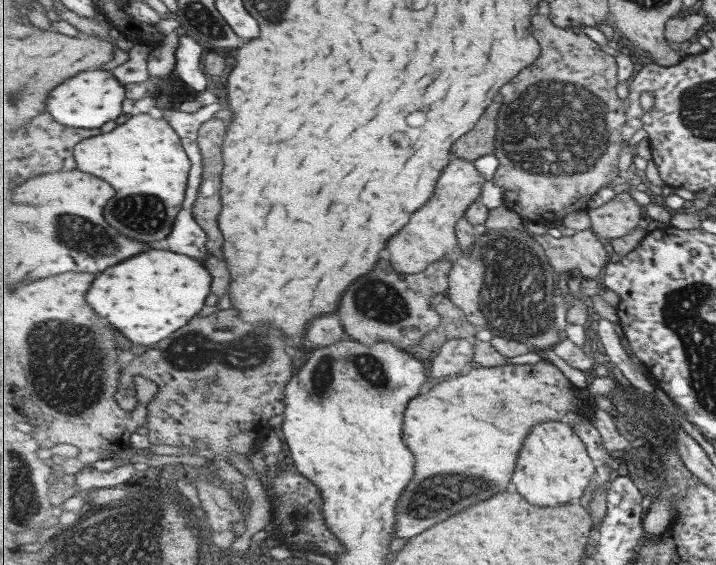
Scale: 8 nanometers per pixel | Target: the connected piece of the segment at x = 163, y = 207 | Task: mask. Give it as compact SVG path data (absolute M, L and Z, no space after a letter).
M137 113L113 132L77 143L74 150L77 168L107 180L117 190L117 196L109 202L109 210L105 210L105 220L121 230L121 234L129 234L129 238L137 238L139 242L157 242L171 234L193 168L181 140L167 119Z

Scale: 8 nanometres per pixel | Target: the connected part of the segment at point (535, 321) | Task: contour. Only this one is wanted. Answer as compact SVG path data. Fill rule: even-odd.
M488 229L484 234L475 235L471 251L462 253L454 262L446 300L459 306L468 321L479 329L488 329L495 337L518 341L531 349L538 348L543 352L544 349L559 345L564 337L557 326L557 284L559 273L551 266L545 247L534 236L530 236L525 230Z

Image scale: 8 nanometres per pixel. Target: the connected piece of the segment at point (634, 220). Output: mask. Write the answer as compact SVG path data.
M629 187L618 189L609 202L587 213L592 230L603 240L621 238L644 224L643 208L631 196Z

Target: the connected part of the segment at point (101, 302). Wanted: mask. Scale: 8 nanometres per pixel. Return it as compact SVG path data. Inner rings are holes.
M151 248L101 272L89 290L89 302L131 342L153 348L203 310L211 284L211 272L197 258Z

